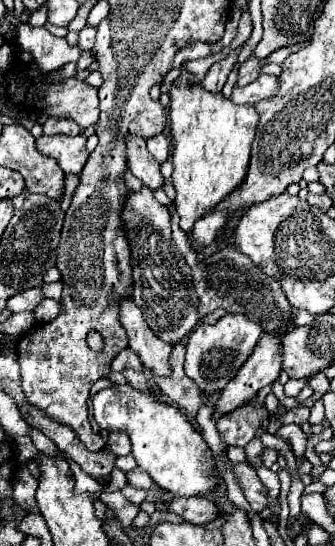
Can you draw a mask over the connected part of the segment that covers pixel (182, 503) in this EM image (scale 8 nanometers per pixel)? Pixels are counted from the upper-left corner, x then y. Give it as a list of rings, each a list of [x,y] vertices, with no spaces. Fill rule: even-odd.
[[[175,497],[171,503],[167,503],[167,509],[193,525],[203,525],[219,515],[215,503],[205,497]]]

